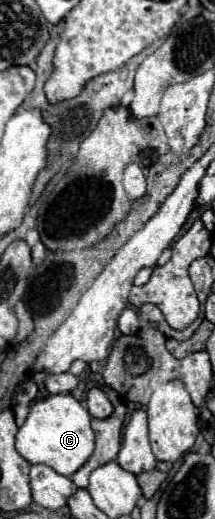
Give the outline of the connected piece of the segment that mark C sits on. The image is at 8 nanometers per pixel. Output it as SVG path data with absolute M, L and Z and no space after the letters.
M44 394L34 402L30 414L16 434L16 450L30 464L46 464L62 476L72 476L94 452L94 432L90 428L92 416L70 394Z

